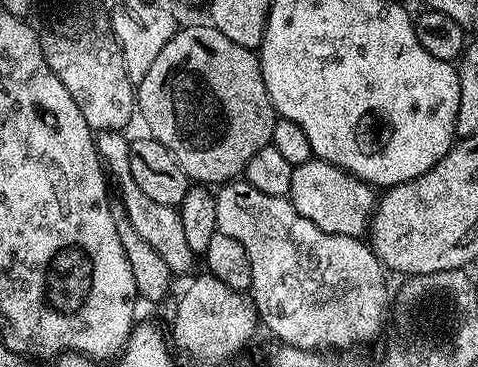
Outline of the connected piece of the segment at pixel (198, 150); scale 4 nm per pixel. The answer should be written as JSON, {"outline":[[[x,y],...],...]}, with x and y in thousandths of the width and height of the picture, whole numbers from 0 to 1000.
{"outline":[[[446,68],[429,71],[389,74],[383,84],[381,76],[366,82],[351,123],[343,123],[343,134],[335,134],[335,147],[326,153],[326,166],[318,166],[318,188],[310,188],[301,221],[285,229],[285,302],[293,324],[297,313],[308,351],[314,354],[308,357],[312,376],[335,384],[335,395],[343,395],[343,406],[351,406],[351,417],[360,417],[360,428],[368,428],[368,439],[377,450],[377,460],[385,460],[391,488],[414,504],[462,504],[496,490],[513,469],[519,439],[527,439],[527,428],[536,428],[536,417],[544,417],[544,406],[567,398],[569,351],[584,316],[575,305],[569,275],[561,264],[561,243],[552,232],[546,158],[525,131],[494,123],[494,112],[469,101],[469,90],[460,90],[460,79],[452,79]]]}

